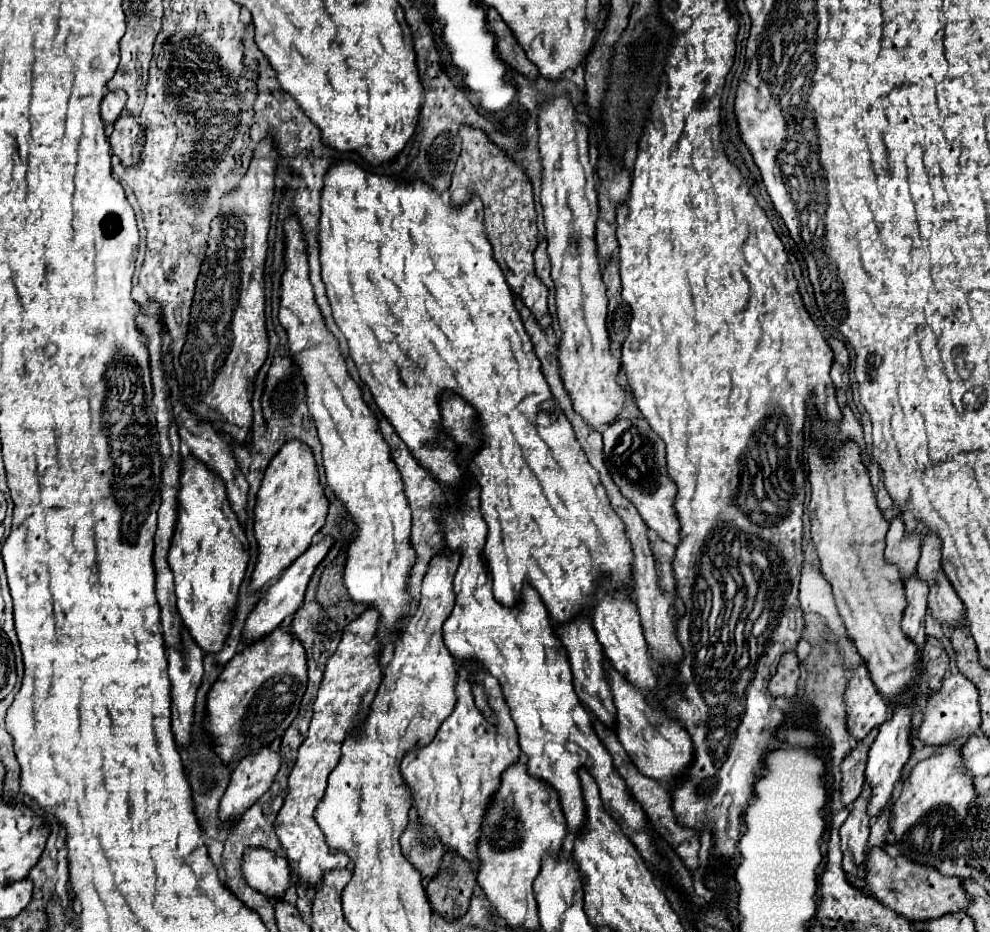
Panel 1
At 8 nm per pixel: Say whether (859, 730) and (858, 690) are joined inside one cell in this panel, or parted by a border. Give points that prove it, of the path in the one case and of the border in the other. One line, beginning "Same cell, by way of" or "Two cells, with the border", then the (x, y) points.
Same cell, by way of (857, 729), (862, 718)

